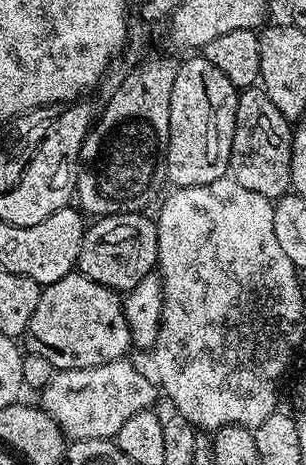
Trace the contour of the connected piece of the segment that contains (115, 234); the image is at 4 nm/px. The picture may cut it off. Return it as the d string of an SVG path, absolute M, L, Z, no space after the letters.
M122 212L112 216L101 216L86 229L81 242L81 254L77 271L101 286L109 286L115 292L125 294L141 282L141 278L152 275L159 262L159 225L143 212Z

